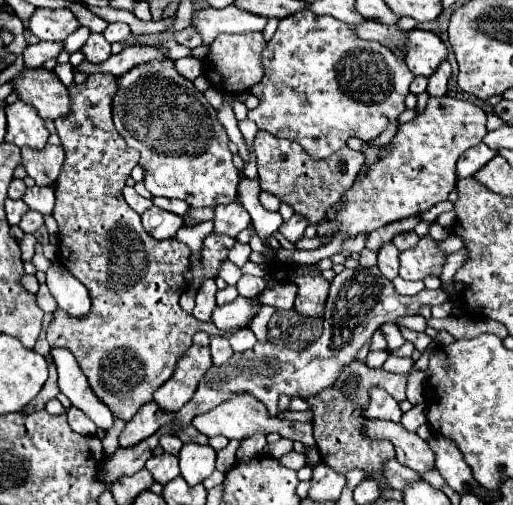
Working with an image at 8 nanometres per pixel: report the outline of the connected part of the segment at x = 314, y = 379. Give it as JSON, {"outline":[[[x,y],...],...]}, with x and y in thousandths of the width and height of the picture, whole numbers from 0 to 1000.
{"outline":[[[694,529],[694,533],[671,533],[659,541],[647,556],[643,584],[635,596],[635,620],[632,620],[632,659],[620,675],[604,679],[593,695],[569,695],[561,687],[538,687],[534,679],[499,679],[491,691],[456,699],[448,715],[437,723],[413,723],[402,743],[390,750],[386,770],[378,778],[378,790],[370,790],[351,814],[347,826],[339,830],[335,842],[316,846],[304,861],[292,861],[288,869],[257,881],[257,885],[234,885],[222,901],[214,901],[203,921],[211,929],[211,945],[203,960],[214,960],[230,941],[246,937],[257,941],[257,933],[273,933],[285,917],[285,909],[296,901],[296,889],[308,885],[308,861],[320,857],[339,857],[343,850],[370,842],[370,834],[437,798],[441,790],[464,782],[464,778],[483,778],[499,790],[507,790],[526,818],[542,818],[538,798],[546,782],[561,786],[604,786],[616,782],[639,766],[651,762],[651,754],[663,747],[674,723],[682,723],[694,707],[694,699],[717,679],[729,663],[729,655],[752,640],[752,636],[776,636],[791,624],[819,624],[819,612],[827,604],[846,608],[858,604],[873,592],[873,584],[862,572],[846,576],[819,576],[807,588],[784,588],[772,580],[764,560],[745,549],[737,529]]]}

